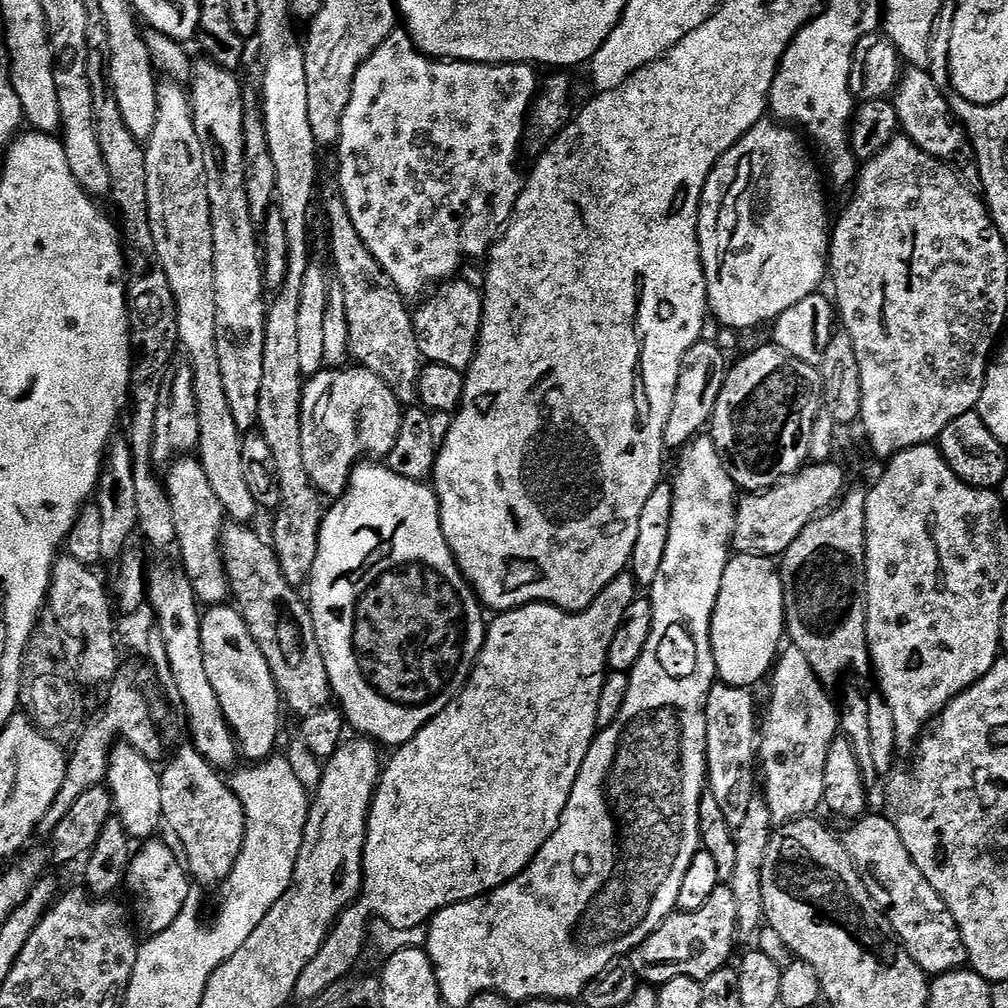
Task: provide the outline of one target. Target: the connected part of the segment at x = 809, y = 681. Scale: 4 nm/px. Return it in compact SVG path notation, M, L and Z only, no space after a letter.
M788 646L779 653L778 659L770 673L772 693L768 696L768 709L763 709L762 723L758 728L758 772L764 775L762 794L769 806L773 821L787 823L813 815L816 808L823 805L825 792L824 771L826 770L826 753L830 751L830 742L838 735L840 717L837 705L828 697L825 685L814 674L806 654L802 650Z

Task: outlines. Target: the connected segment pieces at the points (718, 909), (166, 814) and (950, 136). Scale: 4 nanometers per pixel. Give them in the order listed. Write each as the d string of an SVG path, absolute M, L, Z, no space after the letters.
M721 886L706 898L706 906L693 912L672 913L627 957L634 966L637 981L648 986L659 986L670 982L670 978L694 978L703 982L717 970L725 967L732 956L732 947L738 941L736 918L738 910L734 907L734 894L731 887Z
M185 744L185 746L180 747L176 754L167 761L168 766L161 771L160 781L162 782L162 793L161 793L161 803L162 803L162 812L164 818L164 824L166 828L170 828L173 834L180 840L182 844L182 851L184 862L191 876L191 879L196 883L196 881L204 886L213 886L213 888L219 887L224 883L224 880L229 876L231 870L234 868L234 862L237 861L238 854L241 852L242 842L244 841L245 836L245 812L242 810L241 803L238 802L238 798L231 791L227 781L218 775L219 771L211 764L208 763L208 760L205 759L203 755L191 744Z
M911 66L903 69L900 82L896 85L894 103L900 132L914 142L926 154L945 162L955 161L955 156L966 148L966 136L961 125L954 122L954 113L949 97L938 90L938 82L934 82L931 71Z

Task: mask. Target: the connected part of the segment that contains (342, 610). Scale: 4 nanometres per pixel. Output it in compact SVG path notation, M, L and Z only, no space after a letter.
M361 462L352 471L352 476L348 479L348 489L343 497L333 504L336 505L325 511L324 521L320 523L318 554L314 558L312 575L306 584L306 603L312 609L314 634L322 650L322 659L326 662L326 674L330 678L332 695L340 711L344 713L347 727L351 731L353 728L356 731L353 733L361 737L375 740L377 745L389 744L389 749L395 750L410 742L410 738L414 738L418 730L422 730L433 718L442 714L442 710L446 710L446 706L450 706L450 702L460 695L484 645L486 612L473 592L472 585L461 574L458 562L442 534L440 504L436 500L435 491L427 483L402 478L402 474L394 474L394 470L380 462Z

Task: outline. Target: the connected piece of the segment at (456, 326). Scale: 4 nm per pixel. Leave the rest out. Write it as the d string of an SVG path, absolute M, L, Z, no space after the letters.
M453 278L439 285L423 301L425 304L420 309L415 309L412 321L420 343L420 355L428 364L450 366L454 370L467 373L472 359L476 357L484 313L484 298L477 285L475 288L474 285L460 279Z

